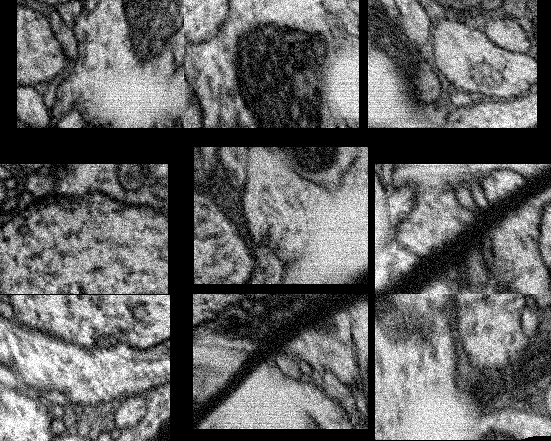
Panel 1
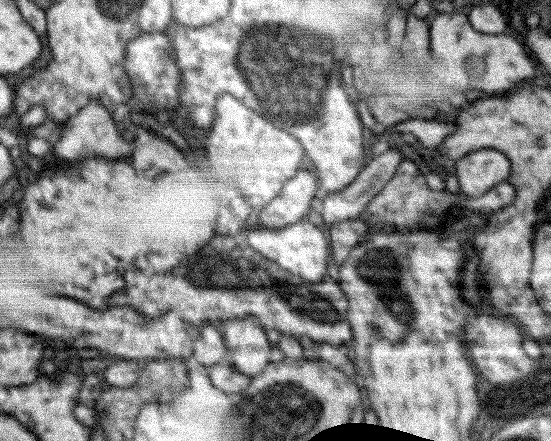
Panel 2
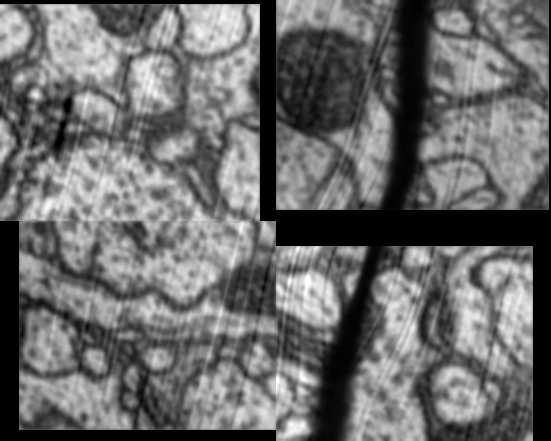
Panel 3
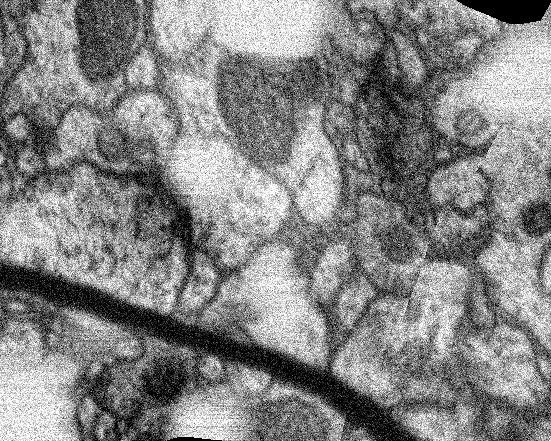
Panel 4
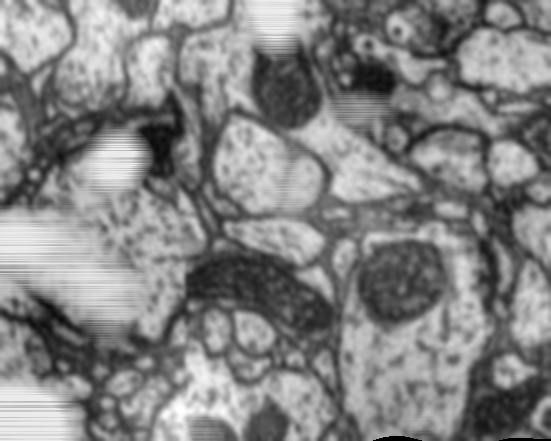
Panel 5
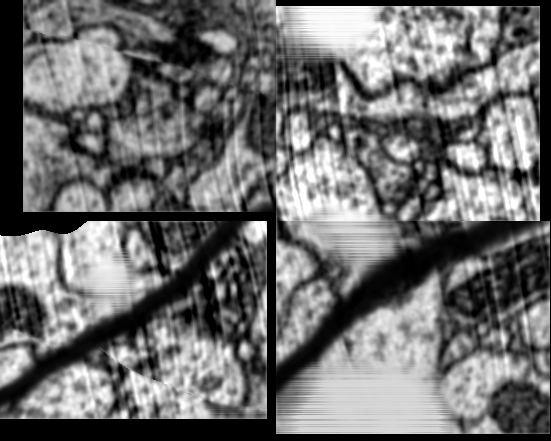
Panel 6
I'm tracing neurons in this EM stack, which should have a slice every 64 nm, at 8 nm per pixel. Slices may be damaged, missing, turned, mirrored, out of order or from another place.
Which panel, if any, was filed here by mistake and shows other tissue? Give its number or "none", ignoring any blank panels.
none

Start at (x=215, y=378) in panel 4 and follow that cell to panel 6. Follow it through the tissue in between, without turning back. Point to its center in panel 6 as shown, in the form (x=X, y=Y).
(x=298, y=133)

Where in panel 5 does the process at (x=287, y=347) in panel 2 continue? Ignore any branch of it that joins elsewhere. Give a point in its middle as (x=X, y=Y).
(x=295, y=359)

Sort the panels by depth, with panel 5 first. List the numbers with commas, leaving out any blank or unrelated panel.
5, 6, 3, 2, 1, 4

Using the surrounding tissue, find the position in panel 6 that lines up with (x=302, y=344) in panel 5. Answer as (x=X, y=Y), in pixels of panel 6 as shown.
(x=485, y=325)

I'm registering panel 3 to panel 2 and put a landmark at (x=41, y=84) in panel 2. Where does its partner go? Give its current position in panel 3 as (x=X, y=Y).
(x=34, y=65)

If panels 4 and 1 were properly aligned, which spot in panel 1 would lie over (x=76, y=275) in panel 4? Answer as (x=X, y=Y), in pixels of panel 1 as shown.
(x=76, y=272)

